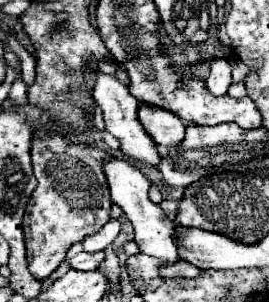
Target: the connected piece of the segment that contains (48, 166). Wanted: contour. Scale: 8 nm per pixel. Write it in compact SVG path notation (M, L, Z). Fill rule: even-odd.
M37 129L31 141L31 159L33 169L37 169L35 177L39 185L27 203L27 211L23 217L23 233L29 271L43 281L61 265L61 259L65 259L67 249L73 243L83 241L85 235L97 233L109 221L111 199L101 163L105 159L89 157L89 147L85 143L69 141L57 131ZM73 181L75 197L71 197Z

